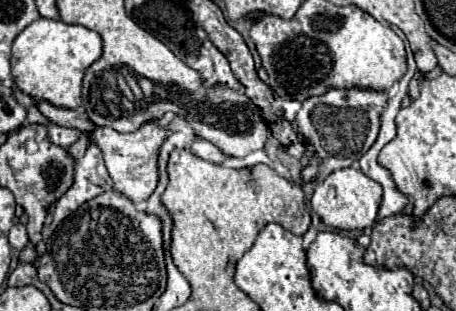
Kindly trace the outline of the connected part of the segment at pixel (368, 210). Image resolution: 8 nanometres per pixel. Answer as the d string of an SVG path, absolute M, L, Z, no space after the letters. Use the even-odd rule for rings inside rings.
M343 168L331 172L323 182L315 186L313 198L310 200L311 208L319 214L319 218L337 230L365 230L373 226L377 218L377 210L381 204L381 184L373 182L361 170Z

